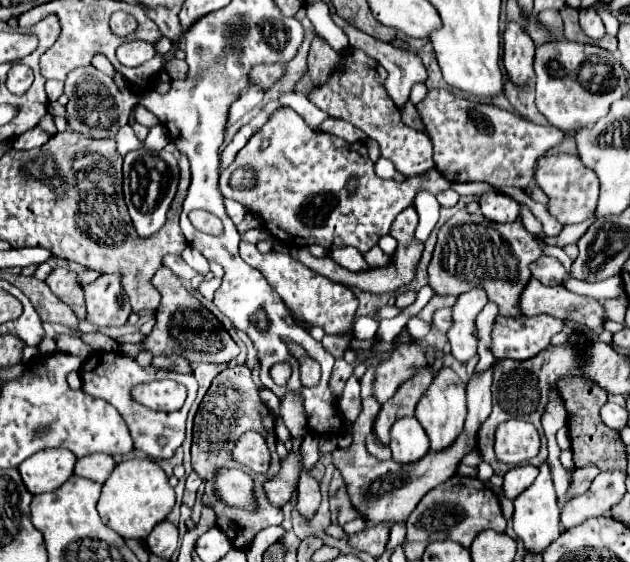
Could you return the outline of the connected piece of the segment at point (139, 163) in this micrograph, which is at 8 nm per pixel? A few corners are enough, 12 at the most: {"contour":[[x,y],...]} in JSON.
{"contour":[[140,148],[124,156],[124,200],[140,238],[164,226],[178,160]]}

